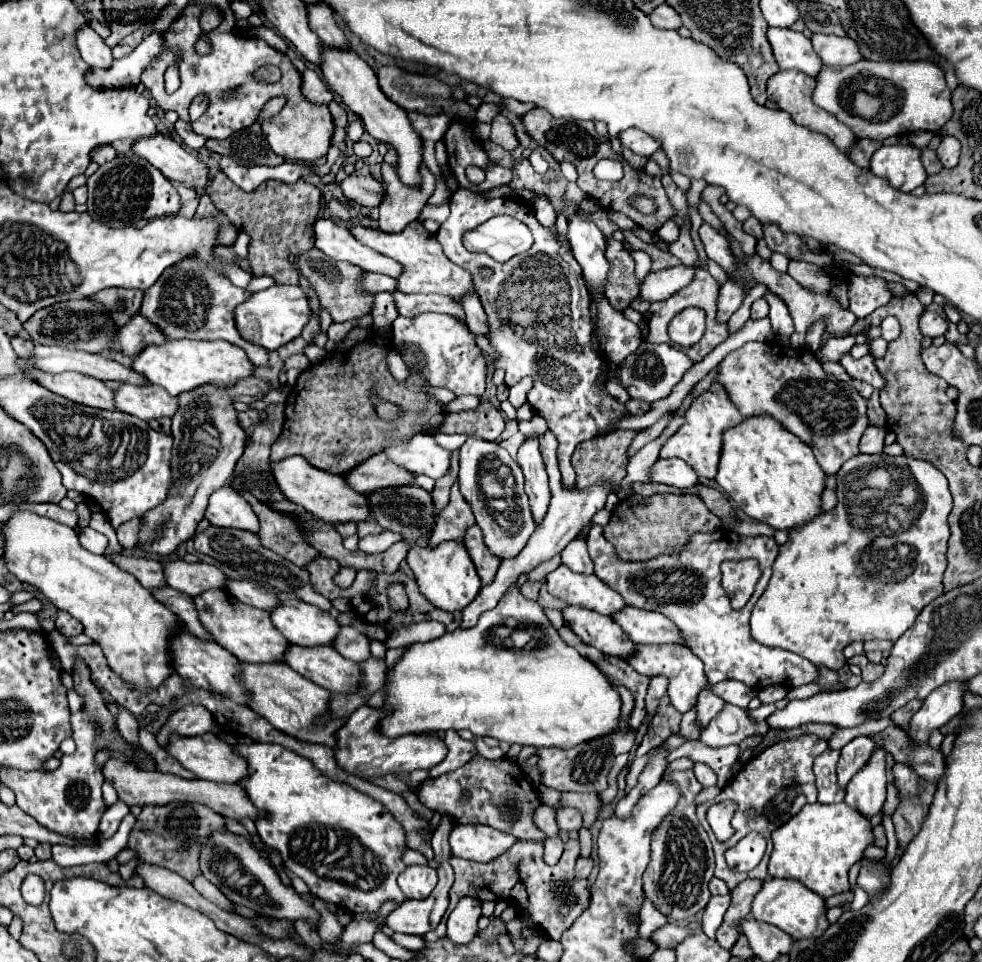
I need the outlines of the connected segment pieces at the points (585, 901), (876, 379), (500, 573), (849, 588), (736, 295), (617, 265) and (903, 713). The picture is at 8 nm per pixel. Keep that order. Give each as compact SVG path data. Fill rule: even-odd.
M567 840L563 856L555 866L545 864L543 860L543 844L541 842L515 842L503 856L497 856L489 864L477 864L473 860L459 860L455 856L449 858L455 870L455 882L449 892L449 908L453 910L459 898L475 896L479 900L515 900L519 904L519 912L529 912L539 930L549 932L549 938L559 940L561 934L577 920L577 916L589 906L589 890L587 882L573 880L575 860L579 856L579 842Z
M845 354L843 358L841 358L841 364L843 364L843 368L851 374L851 378L855 378L855 380L863 380L863 382L867 382L867 384L871 384L875 390L883 390L885 388L885 380L883 380L883 376L879 374L879 370L875 368L875 364L873 364L873 356L863 356L863 358L859 358L859 360L853 360L851 358L851 354Z
M549 434L541 435L539 438L541 442L541 456L545 460L545 466L547 466L547 474L549 474L549 486L551 486L551 504L549 504L549 512L545 514L545 518L537 524L531 540L527 542L527 546L523 548L523 552L511 560L501 560L501 566L493 578L491 584L483 586L479 596L463 610L463 622L461 622L461 628L471 628L477 624L479 616L487 610L493 610L499 600L503 598L503 594L507 592L507 588L521 576L521 574L527 574L531 572L535 566L539 566L541 562L545 560L551 560L553 556L561 554L561 550L579 534L579 530L591 522L591 518L595 516L595 512L599 512L603 506L605 506L605 498L607 494L611 492L611 486L609 484L603 484L603 486L591 486L591 488L585 488L581 492L577 490L565 490L561 488L559 484L559 468L557 468L557 446L559 442Z
M887 454L853 456L837 472L837 506L795 528L789 534L789 540L779 548L769 586L751 612L751 636L761 644L795 652L813 664L827 668L841 668L845 664L843 648L855 640L867 642L873 638L887 638L895 642L911 628L919 612L943 594L941 578L947 566L949 512L951 494L947 478L931 462ZM871 472L881 472L877 484L871 482ZM895 544L907 544L909 552L905 556L897 554L901 566L899 574L889 574L891 578L883 580L863 564L863 556L883 556L883 552L895 548Z
M727 280L721 286L719 300L717 300L717 306L719 306L719 322L727 322L731 318L731 314L741 308L745 296L747 296L747 292L737 282Z
M607 238L605 256L611 264L605 296L615 310L625 310L639 294L639 284L637 284L637 276L635 276L635 262L633 262L629 250L613 238Z
M911 700L911 702L909 702L909 704L905 704L903 708L895 710L895 712L891 714L891 720L893 720L893 724L895 724L895 726L899 726L899 728L901 728L901 726L905 726L905 724L909 722L911 714L919 710L919 706L921 706L921 700Z

